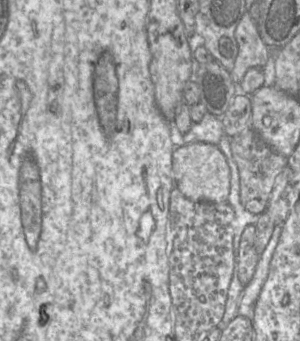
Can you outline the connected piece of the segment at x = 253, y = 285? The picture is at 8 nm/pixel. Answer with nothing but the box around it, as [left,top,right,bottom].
[238,225,282,320]

